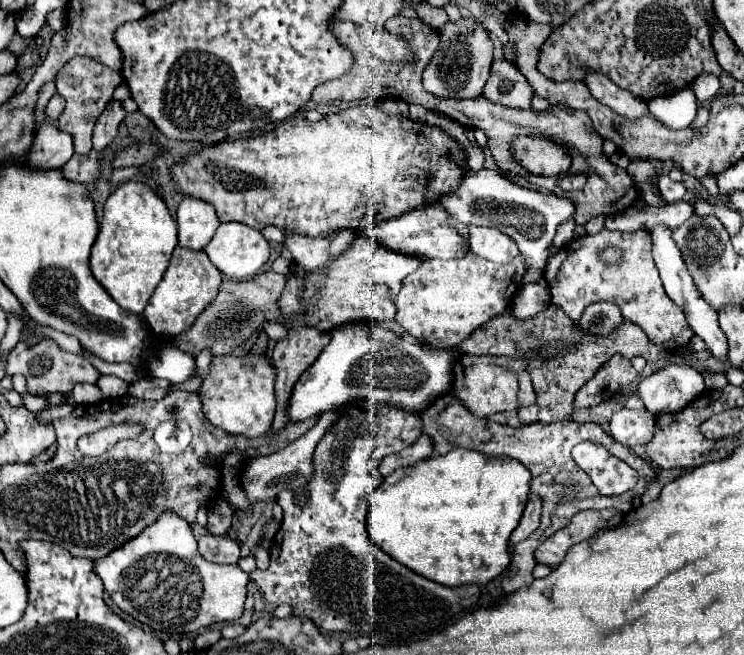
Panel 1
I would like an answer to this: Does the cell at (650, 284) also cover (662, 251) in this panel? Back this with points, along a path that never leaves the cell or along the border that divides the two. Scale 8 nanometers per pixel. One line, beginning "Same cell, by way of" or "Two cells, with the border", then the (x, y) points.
Two cells, with the border (650, 231), (653, 240), (652, 255), (665, 292), (683, 310), (689, 326), (691, 326), (692, 331), (696, 335)

